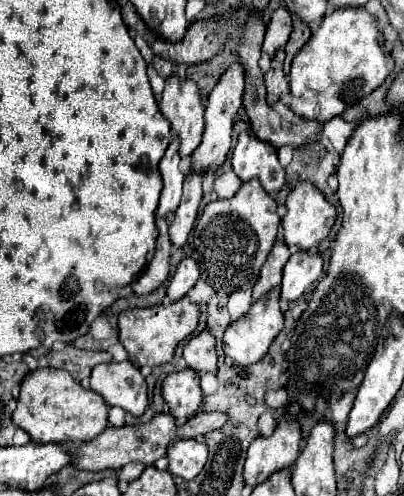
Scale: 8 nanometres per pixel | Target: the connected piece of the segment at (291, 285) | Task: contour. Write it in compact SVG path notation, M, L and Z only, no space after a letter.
M296 250L284 266L282 298L298 300L322 276L322 256L316 250Z

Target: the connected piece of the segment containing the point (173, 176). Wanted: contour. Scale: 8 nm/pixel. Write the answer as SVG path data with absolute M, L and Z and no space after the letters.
M172 140L164 158L160 160L160 174L162 174L162 180L164 180L164 188L162 188L160 204L158 204L158 210L156 210L158 218L166 218L168 214L176 212L176 208L180 204L184 176L182 176L178 164L180 164L178 146L176 146L176 140Z

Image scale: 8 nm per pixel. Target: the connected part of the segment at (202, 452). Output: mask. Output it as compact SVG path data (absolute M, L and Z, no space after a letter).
M176 440L168 446L168 470L174 476L192 480L204 468L208 458L208 448L198 440Z

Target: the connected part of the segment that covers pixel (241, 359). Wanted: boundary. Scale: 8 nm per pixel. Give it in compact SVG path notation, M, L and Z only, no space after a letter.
M276 286L266 296L262 296L260 300L256 300L250 306L250 310L242 318L238 318L236 322L232 322L228 326L228 330L224 332L224 354L236 366L250 366L250 364L256 364L258 360L262 360L266 356L272 340L284 328L284 316L280 312L278 298L280 298L280 288Z

